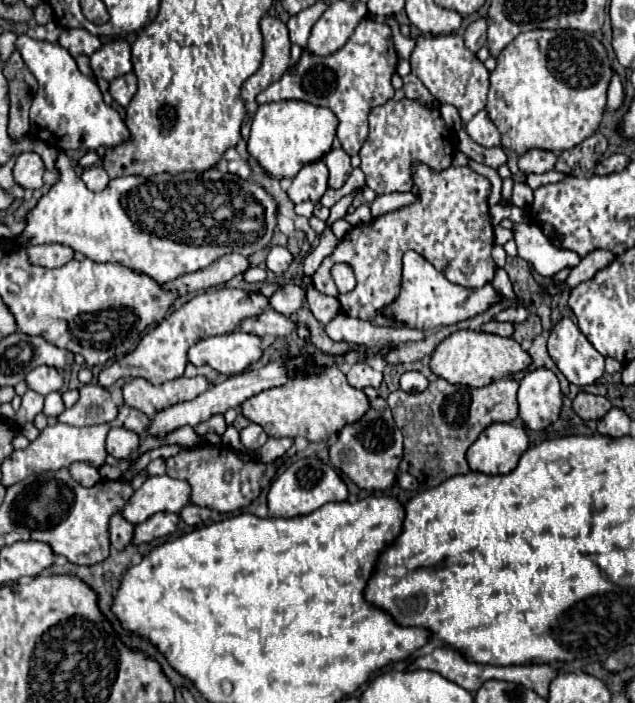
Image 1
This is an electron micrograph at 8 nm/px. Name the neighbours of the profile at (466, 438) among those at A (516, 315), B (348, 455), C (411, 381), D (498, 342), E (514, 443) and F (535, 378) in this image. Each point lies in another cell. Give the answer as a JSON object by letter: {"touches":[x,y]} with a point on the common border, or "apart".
{"A":"apart","B":{"touches":[399,431]},"C":{"touches":[416,391]},"D":{"touches":[470,385]},"E":{"touches":[477,438]},"F":{"touches":[516,399]}}

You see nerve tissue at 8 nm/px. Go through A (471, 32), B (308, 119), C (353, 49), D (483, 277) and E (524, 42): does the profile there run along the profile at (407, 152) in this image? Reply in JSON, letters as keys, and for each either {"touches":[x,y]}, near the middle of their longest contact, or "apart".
{"A":"apart","B":"apart","C":{"touches":[368,122]},"D":{"touches":[428,166]},"E":"apart"}

